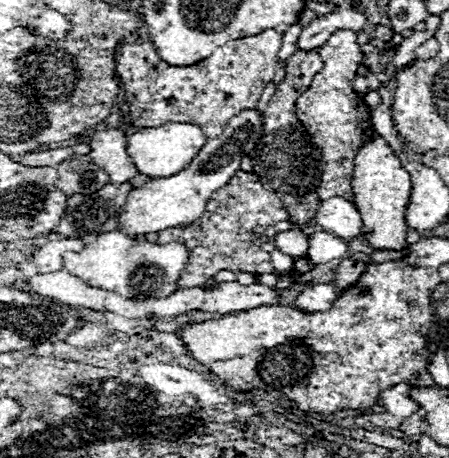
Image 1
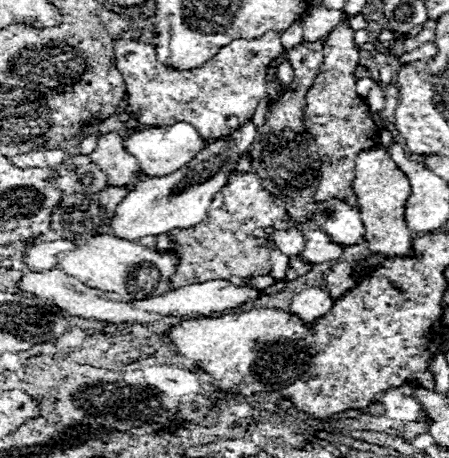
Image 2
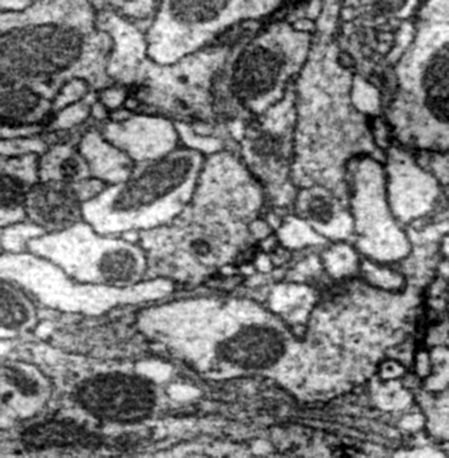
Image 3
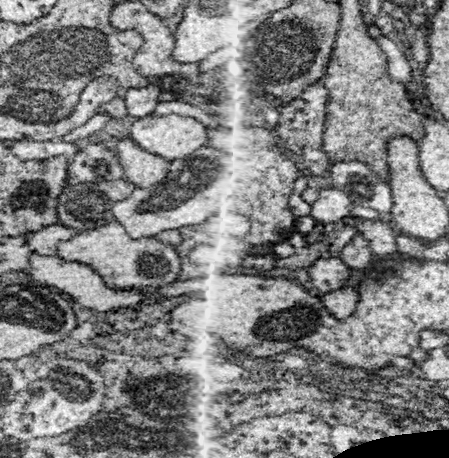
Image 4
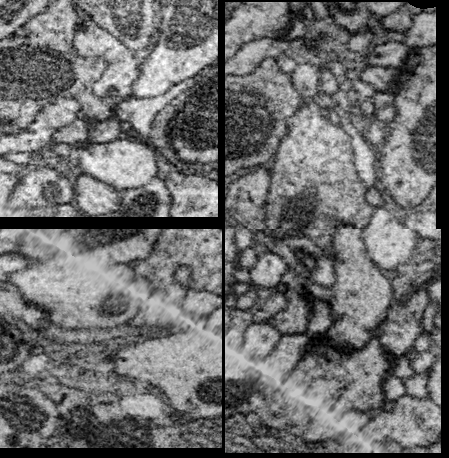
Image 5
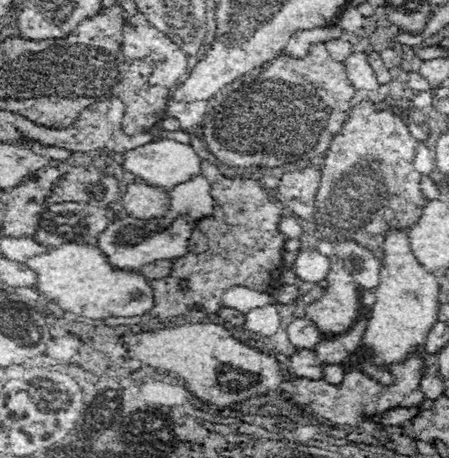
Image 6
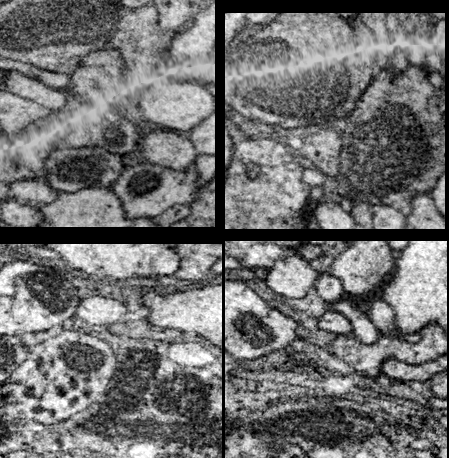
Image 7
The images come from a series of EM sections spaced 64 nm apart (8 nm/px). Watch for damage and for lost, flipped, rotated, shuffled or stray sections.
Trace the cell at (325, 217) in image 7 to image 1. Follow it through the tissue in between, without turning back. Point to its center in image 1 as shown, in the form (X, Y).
(323, 248)

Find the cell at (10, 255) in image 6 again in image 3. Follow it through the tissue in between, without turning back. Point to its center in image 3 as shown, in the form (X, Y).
(14, 239)

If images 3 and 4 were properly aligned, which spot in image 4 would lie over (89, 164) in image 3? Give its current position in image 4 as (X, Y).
(122, 163)

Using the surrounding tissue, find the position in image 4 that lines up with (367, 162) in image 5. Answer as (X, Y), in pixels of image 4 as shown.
(418, 80)

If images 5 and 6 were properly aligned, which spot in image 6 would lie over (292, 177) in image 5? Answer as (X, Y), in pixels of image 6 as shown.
(344, 166)

